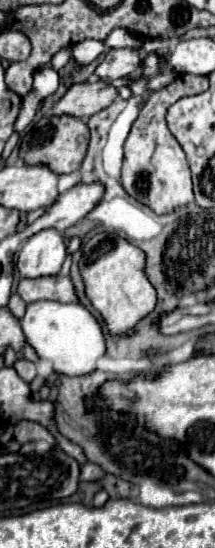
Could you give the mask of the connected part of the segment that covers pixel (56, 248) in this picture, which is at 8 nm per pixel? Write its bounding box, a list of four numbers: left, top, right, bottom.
[18,228,66,278]

